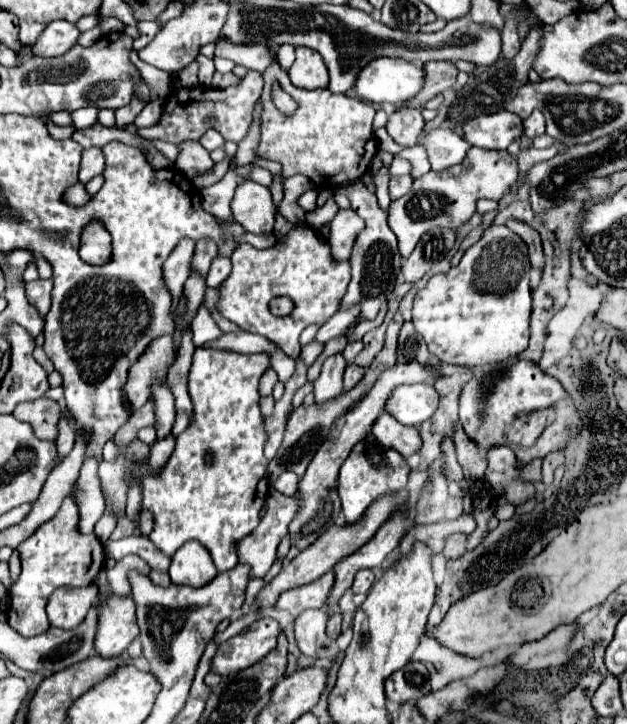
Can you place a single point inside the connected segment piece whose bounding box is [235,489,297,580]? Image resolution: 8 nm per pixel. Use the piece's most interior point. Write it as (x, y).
(257, 549)

